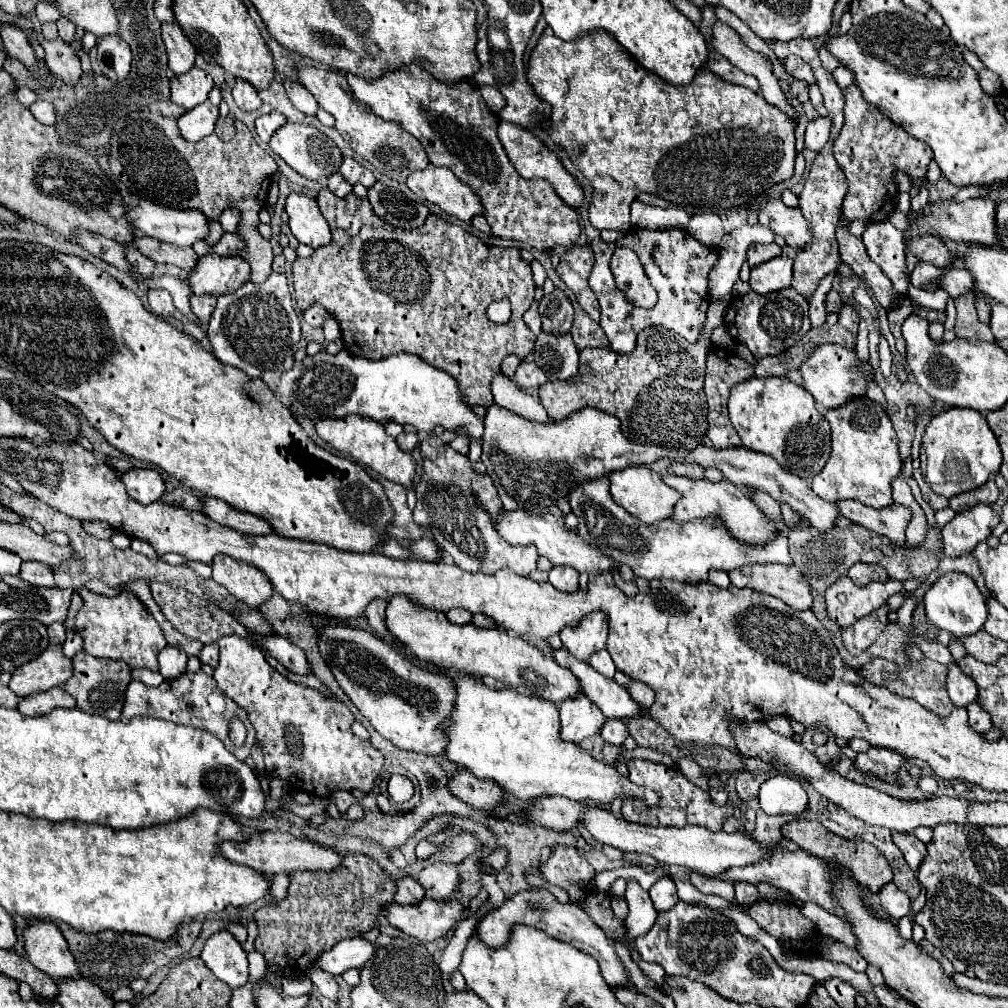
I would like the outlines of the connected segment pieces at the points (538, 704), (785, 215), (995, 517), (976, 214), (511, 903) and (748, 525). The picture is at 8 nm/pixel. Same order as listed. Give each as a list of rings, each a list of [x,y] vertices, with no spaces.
[[[454,675],[452,677],[458,689],[456,697],[456,709],[452,711],[450,719],[446,719],[446,731],[450,737],[446,757],[452,763],[458,763],[462,767],[468,767],[476,777],[484,779],[494,779],[500,783],[508,795],[514,795],[514,801],[530,801],[542,795],[562,795],[574,801],[594,801],[596,805],[606,805],[614,799],[634,799],[646,803],[646,807],[658,807],[660,795],[656,791],[650,791],[648,787],[638,787],[630,783],[628,777],[620,775],[614,765],[608,763],[598,763],[590,755],[590,751],[582,751],[580,745],[564,741],[560,733],[560,719],[558,719],[558,709],[554,703],[538,697],[528,697],[512,689],[490,689],[482,681],[474,681],[470,675]]]
[[[780,199],[768,201],[760,213],[760,225],[770,227],[774,235],[782,235],[786,239],[786,245],[794,249],[808,247],[812,243],[812,231],[806,223],[800,207],[786,207]]]
[[[984,503],[958,513],[950,523],[942,527],[944,555],[958,557],[970,553],[978,543],[986,541],[992,535],[998,523],[1000,515]]]
[[[952,199],[936,201],[934,207],[924,209],[924,215],[920,219],[912,221],[904,237],[910,239],[910,237],[918,237],[920,233],[930,233],[936,237],[954,239],[958,243],[984,243],[984,245],[1002,249],[1002,245],[998,243],[998,231],[994,225],[994,211],[996,211],[996,203],[990,199],[968,199],[962,203],[954,203]]]
[[[530,889],[530,891],[522,891],[518,895],[512,895],[510,899],[506,899],[496,911],[492,911],[490,915],[486,915],[480,921],[478,927],[478,937],[490,945],[490,947],[502,947],[506,943],[506,935],[510,933],[510,925],[514,923],[524,923],[524,925],[532,925],[540,931],[544,931],[548,937],[554,937],[558,941],[570,943],[572,947],[576,947],[582,953],[592,955],[602,971],[602,977],[606,979],[606,983],[612,989],[618,987],[630,987],[630,979],[628,979],[628,971],[622,965],[622,961],[618,959],[610,939],[606,937],[606,933],[602,931],[602,927],[598,927],[590,915],[586,915],[586,911],[582,911],[576,905],[564,905],[560,903],[548,889]]]
[[[664,475],[664,483],[668,487],[674,487],[676,491],[680,491],[682,499],[674,505],[674,521],[676,523],[690,523],[696,519],[708,519],[714,517],[718,519],[726,531],[740,543],[750,545],[750,547],[758,547],[758,545],[766,545],[768,539],[772,539],[774,535],[778,535],[778,527],[774,521],[770,521],[766,517],[766,513],[754,505],[754,501],[746,495],[746,491],[730,481],[720,481],[720,483],[710,483],[710,481],[694,481],[694,479],[686,479],[686,477],[674,477],[674,475]]]

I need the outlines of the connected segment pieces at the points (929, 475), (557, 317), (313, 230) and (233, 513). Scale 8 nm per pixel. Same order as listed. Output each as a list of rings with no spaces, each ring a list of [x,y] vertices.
[[[950,407],[934,415],[926,425],[926,433],[922,437],[920,463],[924,481],[932,487],[932,491],[950,499],[954,495],[970,491],[972,487],[980,487],[992,475],[996,475],[1002,465],[1002,453],[984,415],[976,413],[974,409]]]
[[[554,289],[552,293],[540,299],[540,317],[542,329],[552,333],[568,333],[574,323],[574,307],[562,289]]]
[[[292,193],[286,199],[286,213],[290,217],[290,231],[300,243],[310,245],[312,249],[332,243],[330,227],[324,215],[320,213],[316,199]]]
[[[204,499],[204,513],[208,517],[212,517],[216,523],[232,527],[236,531],[246,531],[250,535],[272,535],[276,533],[270,523],[266,523],[264,519],[252,515],[252,513],[242,513],[234,507],[230,507],[228,503],[224,503],[222,499]]]

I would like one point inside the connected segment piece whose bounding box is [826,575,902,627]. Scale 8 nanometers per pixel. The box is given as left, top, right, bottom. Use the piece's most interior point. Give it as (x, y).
(846, 602)

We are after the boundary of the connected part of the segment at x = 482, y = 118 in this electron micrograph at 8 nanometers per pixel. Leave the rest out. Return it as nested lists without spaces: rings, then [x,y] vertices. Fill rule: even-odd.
[[[416,63],[398,67],[398,75],[390,75],[388,71],[382,73],[370,91],[366,91],[364,77],[354,73],[346,77],[354,95],[370,105],[376,115],[398,121],[408,133],[420,139],[432,165],[448,167],[462,183],[482,197],[484,217],[494,235],[530,243],[530,247],[538,251],[576,243],[580,235],[578,211],[562,203],[544,179],[522,179],[516,173],[496,137],[498,119],[486,105],[482,109],[482,95],[472,81],[436,81]]]

